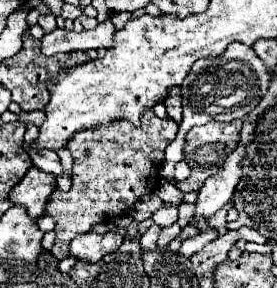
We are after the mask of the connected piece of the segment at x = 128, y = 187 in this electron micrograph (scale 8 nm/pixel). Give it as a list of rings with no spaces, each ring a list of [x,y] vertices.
[[[147,110],[139,128],[131,126],[127,120],[117,120],[109,126],[85,130],[73,136],[67,144],[73,156],[73,188],[69,192],[55,190],[45,206],[45,214],[57,220],[57,238],[51,250],[57,260],[69,256],[69,244],[77,234],[85,234],[95,224],[127,214],[139,198],[157,188],[165,148],[175,140],[177,130],[179,124],[175,120],[161,120],[153,110]]]

